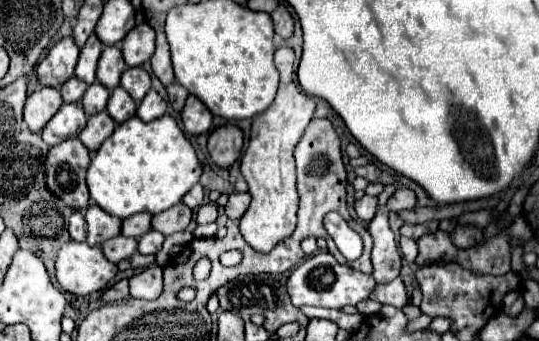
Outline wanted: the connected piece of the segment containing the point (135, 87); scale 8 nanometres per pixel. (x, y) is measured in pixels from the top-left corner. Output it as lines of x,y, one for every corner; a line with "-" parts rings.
133,67
133,69
123,71
121,87
139,103
151,89
151,77
143,67

